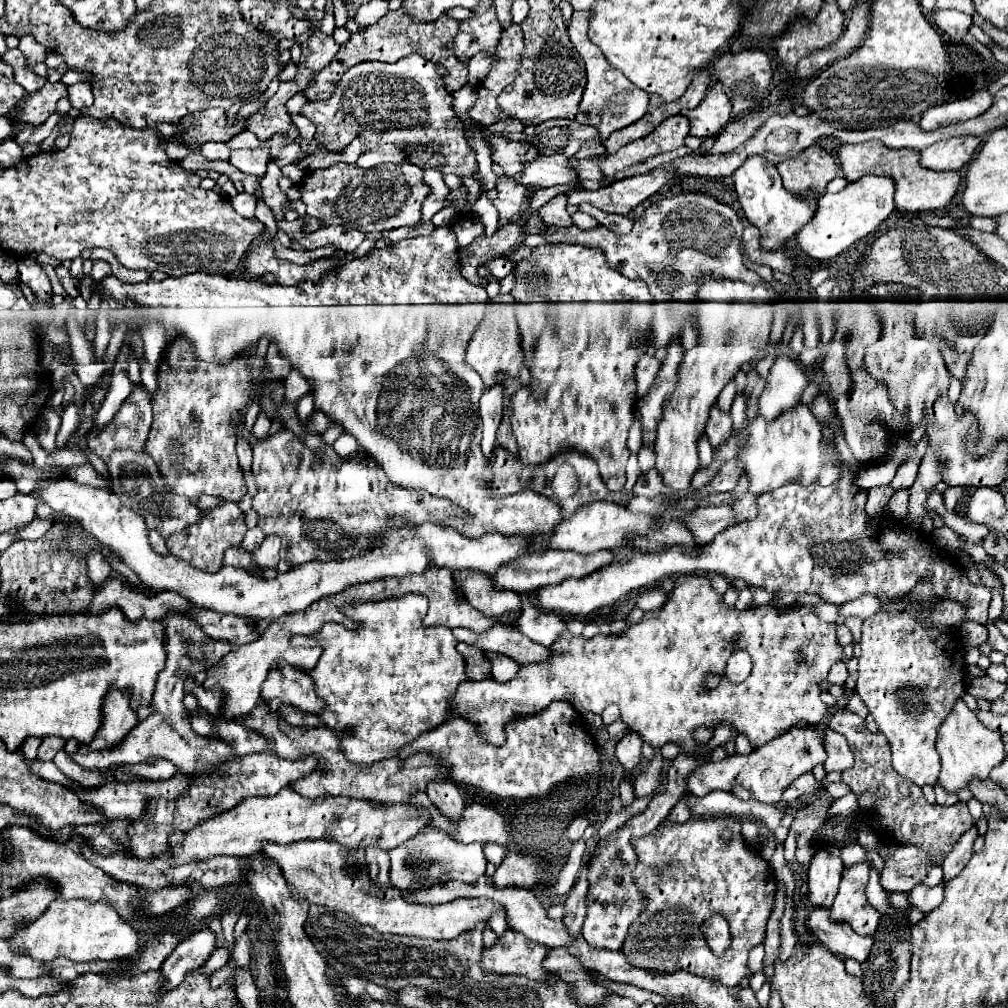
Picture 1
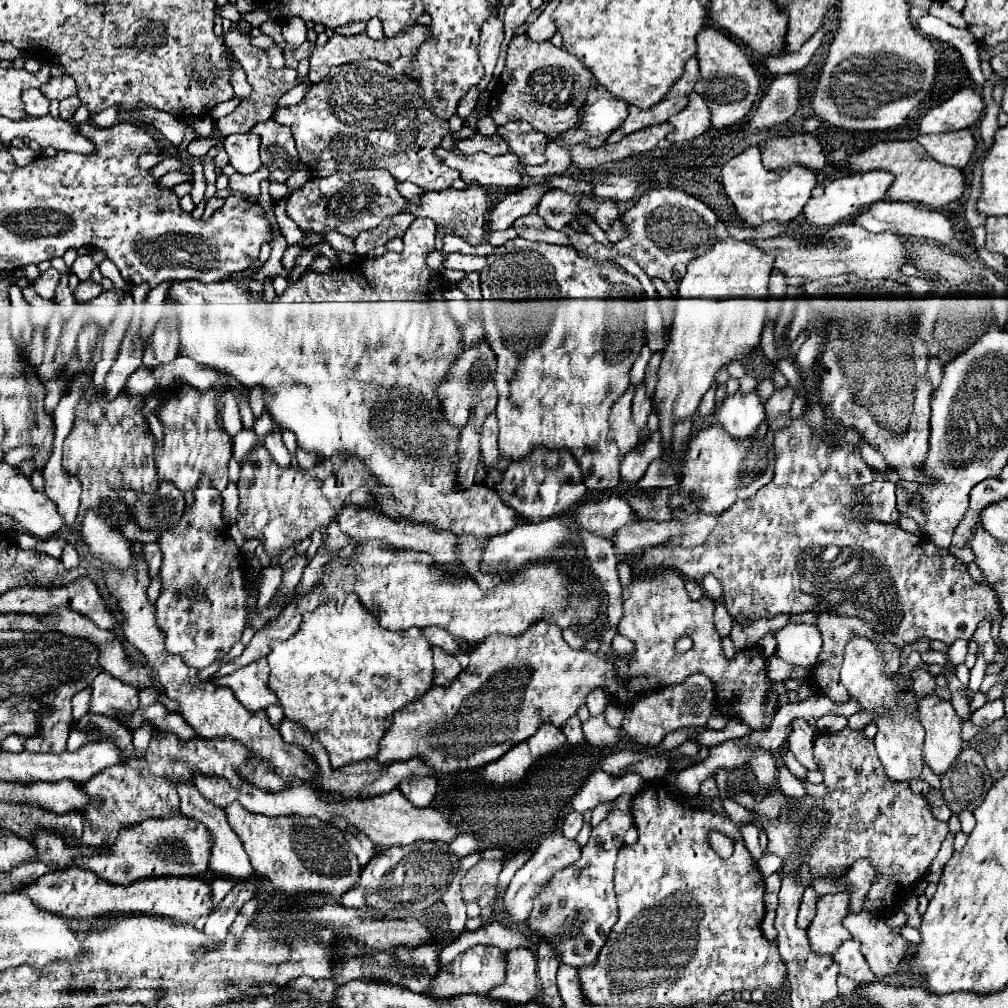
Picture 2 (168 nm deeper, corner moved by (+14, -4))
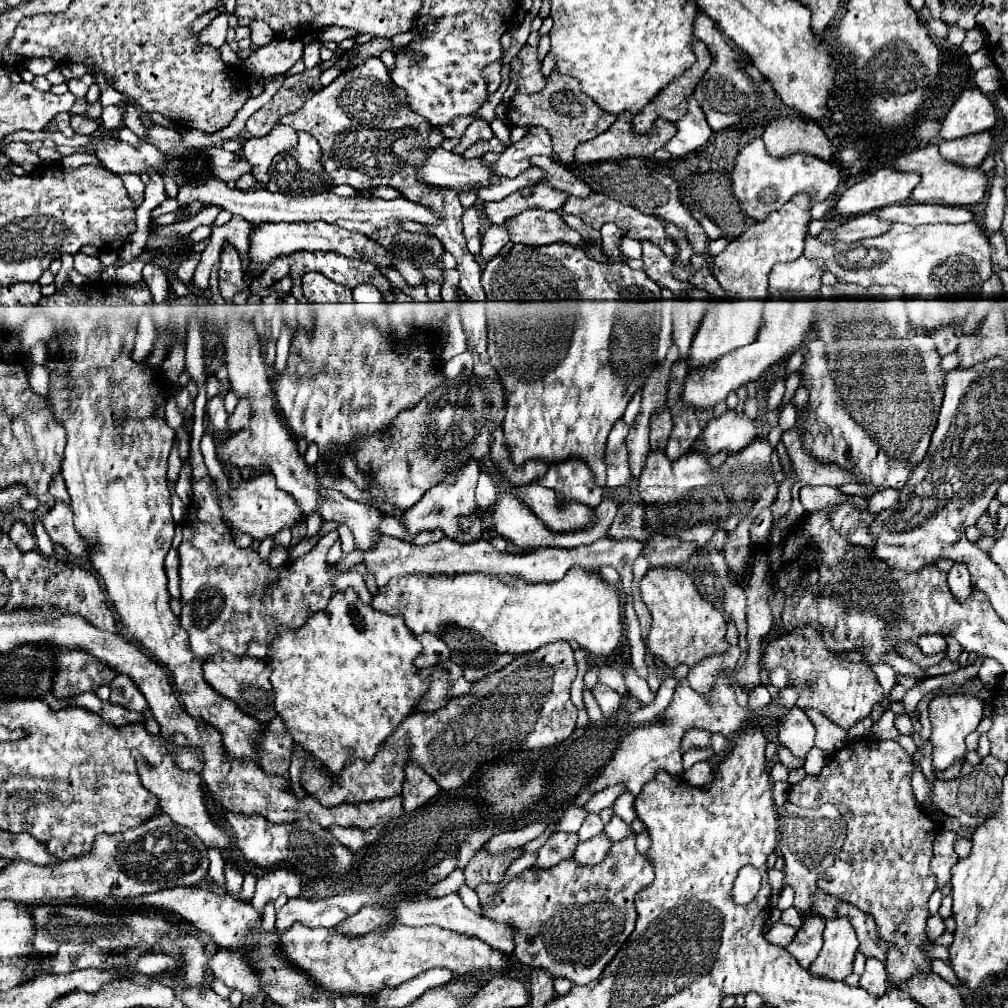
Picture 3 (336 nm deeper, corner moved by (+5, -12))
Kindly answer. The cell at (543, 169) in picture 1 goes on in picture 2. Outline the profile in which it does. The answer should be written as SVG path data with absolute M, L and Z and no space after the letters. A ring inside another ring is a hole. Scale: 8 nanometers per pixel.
M443 147L435 149L435 157L447 167L457 169L465 183L477 181L479 185L497 185L497 187L519 187L521 185L521 163L513 153L491 157L487 153L459 155L455 151L445 151Z

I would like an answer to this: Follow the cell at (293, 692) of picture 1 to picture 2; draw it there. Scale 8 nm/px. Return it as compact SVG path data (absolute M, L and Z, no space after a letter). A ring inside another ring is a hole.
M259 659L247 667L237 669L227 677L209 677L213 685L227 685L233 689L235 697L245 705L249 711L263 711L269 705L277 703L275 693L267 687L269 679L269 665L267 659Z

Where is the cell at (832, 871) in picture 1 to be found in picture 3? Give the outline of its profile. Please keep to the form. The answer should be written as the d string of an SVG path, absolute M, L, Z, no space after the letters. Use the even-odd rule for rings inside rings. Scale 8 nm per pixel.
M810 915L804 925L798 929L798 935L794 941L786 947L788 953L804 967L808 969L810 963L816 959L820 947L822 947L822 933L824 933L824 917Z

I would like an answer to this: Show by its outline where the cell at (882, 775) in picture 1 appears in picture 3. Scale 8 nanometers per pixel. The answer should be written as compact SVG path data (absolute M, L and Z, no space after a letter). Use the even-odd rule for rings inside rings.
M860 739L846 749L834 753L828 763L824 765L820 777L806 777L802 783L796 783L790 793L788 801L798 807L820 807L824 803L832 803L846 821L846 839L836 857L836 863L826 869L818 880L818 887L830 895L838 895L838 899L848 901L862 909L864 913L872 915L880 937L886 941L894 941L894 949L888 951L888 983L902 981L918 971L930 969L930 959L918 949L918 945L926 939L926 919L928 913L928 897L936 889L936 879L930 871L932 861L932 847L938 833L938 827L932 819L928 819L912 793L910 777L912 777L912 761L908 753L896 741L876 741L876 739Z

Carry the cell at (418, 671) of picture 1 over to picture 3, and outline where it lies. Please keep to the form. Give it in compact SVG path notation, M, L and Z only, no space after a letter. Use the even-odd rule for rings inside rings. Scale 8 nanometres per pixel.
M344 589L332 597L324 611L314 613L300 629L278 629L280 635L268 649L272 667L272 687L276 693L274 707L294 741L298 741L312 757L338 775L350 759L372 761L378 745L420 705L430 685L430 677L420 677L414 665L422 645L406 629L402 617L378 613L360 601L354 589Z

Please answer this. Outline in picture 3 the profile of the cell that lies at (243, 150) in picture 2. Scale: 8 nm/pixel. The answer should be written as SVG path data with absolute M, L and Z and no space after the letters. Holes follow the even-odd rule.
M276 125L276 129L272 129L266 137L244 141L244 147L242 147L244 159L250 163L252 175L260 185L268 183L268 167L272 159L280 151L290 149L296 141L298 141L296 131L286 125Z

